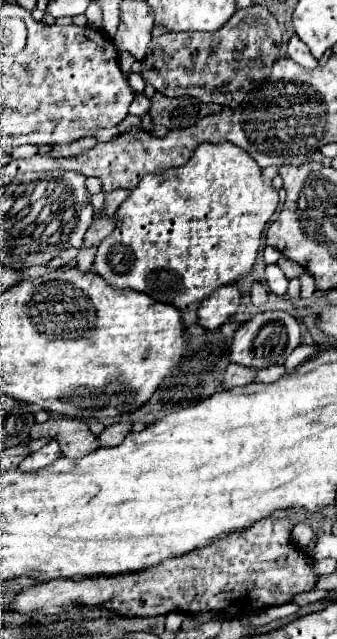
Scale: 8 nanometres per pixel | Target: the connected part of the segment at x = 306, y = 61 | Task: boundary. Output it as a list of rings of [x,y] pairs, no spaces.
[[[292,36],[290,44],[288,44],[288,58],[292,58],[294,62],[298,62],[304,68],[316,68],[318,66],[318,60],[310,54],[308,46],[298,36]]]

